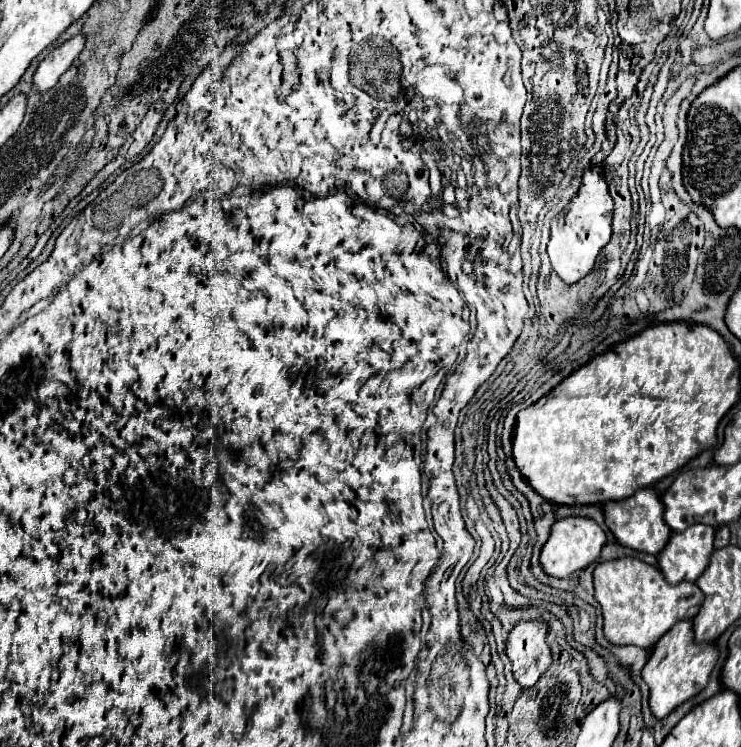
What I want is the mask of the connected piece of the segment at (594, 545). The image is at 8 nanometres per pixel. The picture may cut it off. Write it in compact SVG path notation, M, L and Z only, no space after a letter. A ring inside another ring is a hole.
M565 517L565 519L553 523L549 539L543 545L539 563L543 565L543 571L547 575L563 579L563 577L569 577L571 573L575 573L579 569L585 569L587 565L595 563L599 559L599 553L601 553L603 545L605 545L605 531L593 519Z

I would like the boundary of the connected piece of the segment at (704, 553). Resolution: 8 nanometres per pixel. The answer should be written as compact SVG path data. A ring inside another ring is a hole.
M691 525L681 533L669 537L669 545L659 553L659 571L671 585L681 581L695 583L707 569L713 553L715 529L709 525Z

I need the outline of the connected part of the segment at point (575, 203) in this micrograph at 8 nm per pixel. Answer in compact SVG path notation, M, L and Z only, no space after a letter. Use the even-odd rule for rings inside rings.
M589 167L583 173L583 181L577 195L565 205L561 215L551 221L551 239L547 245L547 253L549 253L555 273L565 283L575 283L581 277L585 277L593 269L599 251L611 239L613 199L605 185L607 183L603 181L601 167Z

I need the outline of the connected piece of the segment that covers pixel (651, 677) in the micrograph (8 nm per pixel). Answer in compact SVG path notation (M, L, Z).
M679 621L657 641L657 645L651 651L651 657L641 671L643 681L649 687L649 707L651 713L661 719L667 717L677 705L685 703L687 699L695 697L709 681L709 675L717 663L719 651L713 643L695 643L693 641L693 629L691 621Z

